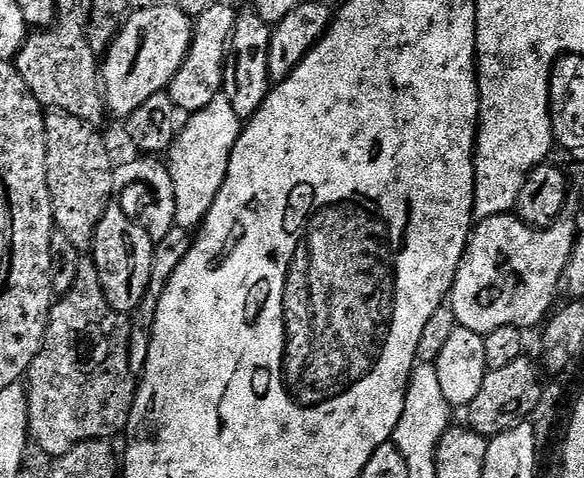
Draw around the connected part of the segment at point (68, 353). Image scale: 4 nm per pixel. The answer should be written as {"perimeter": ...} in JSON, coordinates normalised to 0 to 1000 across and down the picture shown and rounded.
{"perimeter":[[[158,538],[140,540],[125,600],[92,630],[70,732],[46,785],[53,916],[91,962],[158,916],[192,918],[192,908],[223,889],[238,839],[238,791],[228,785],[221,743],[228,724],[223,667],[183,628]]]}

